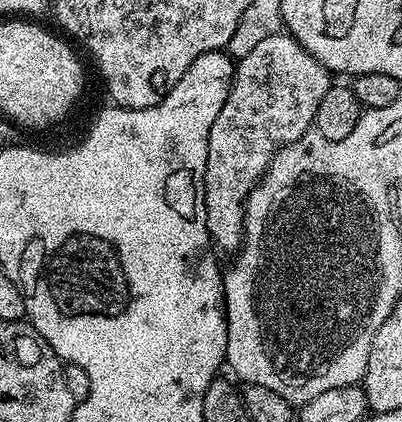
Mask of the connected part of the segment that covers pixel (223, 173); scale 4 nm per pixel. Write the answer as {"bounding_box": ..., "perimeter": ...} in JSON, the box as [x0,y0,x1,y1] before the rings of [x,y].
{"bounding_box":[204,33,333,252],"perimeter":[[[287,33],[267,37],[236,63],[226,105],[210,125],[204,170],[208,238],[217,252],[235,252],[241,246],[248,194],[265,174],[272,156],[315,124],[318,105],[333,85],[328,70]]]}

